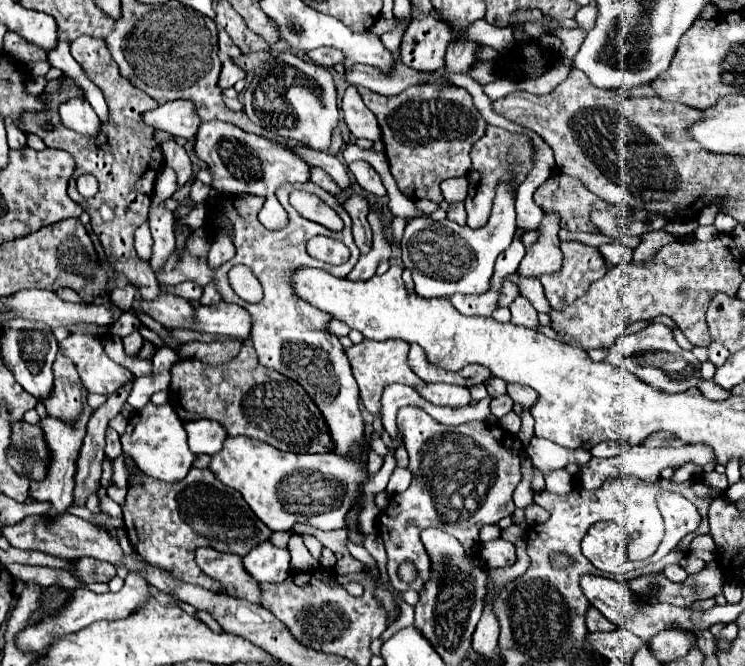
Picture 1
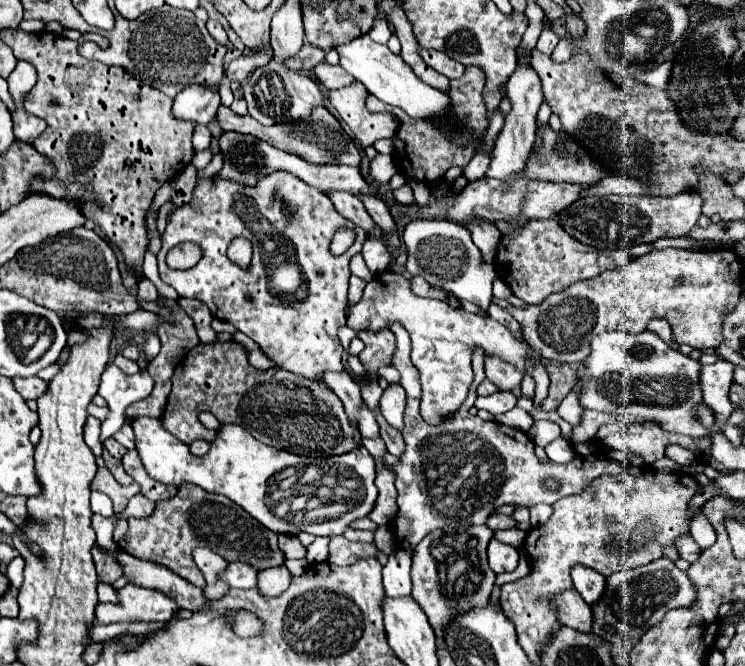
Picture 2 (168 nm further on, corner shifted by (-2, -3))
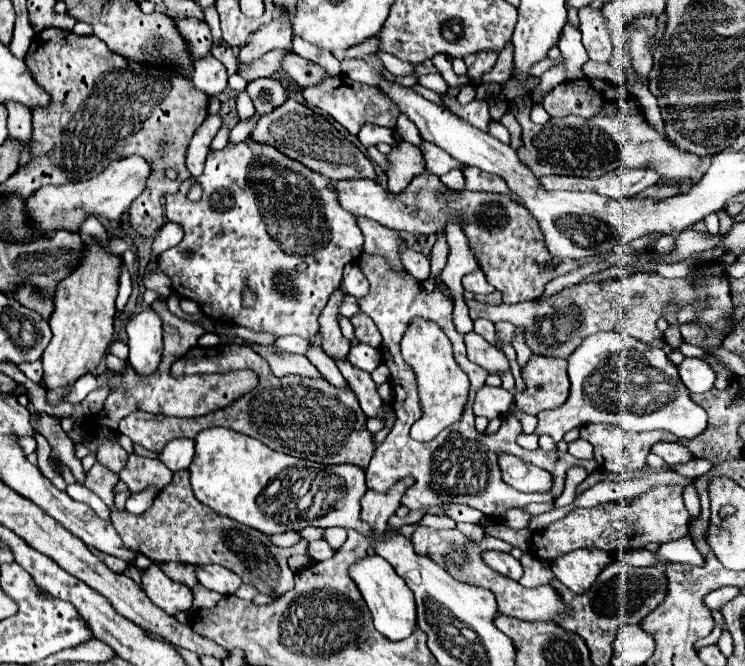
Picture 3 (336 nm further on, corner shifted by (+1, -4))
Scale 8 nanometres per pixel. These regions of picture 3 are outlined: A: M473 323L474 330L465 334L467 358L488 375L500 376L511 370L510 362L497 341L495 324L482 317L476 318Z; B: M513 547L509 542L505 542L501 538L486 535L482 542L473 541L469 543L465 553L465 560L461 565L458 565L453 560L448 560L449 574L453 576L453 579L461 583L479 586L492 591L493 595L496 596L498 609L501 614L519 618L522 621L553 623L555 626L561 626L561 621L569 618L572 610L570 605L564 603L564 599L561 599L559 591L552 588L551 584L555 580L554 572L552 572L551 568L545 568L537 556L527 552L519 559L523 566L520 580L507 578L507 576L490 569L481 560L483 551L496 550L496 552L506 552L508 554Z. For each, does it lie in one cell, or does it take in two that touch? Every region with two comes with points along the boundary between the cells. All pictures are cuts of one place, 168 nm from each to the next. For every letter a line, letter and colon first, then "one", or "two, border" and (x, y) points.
A: two, border (473, 331), (476, 331), (490, 343), (499, 346)
B: two, border (516, 581), (528, 588), (537, 585), (550, 585)

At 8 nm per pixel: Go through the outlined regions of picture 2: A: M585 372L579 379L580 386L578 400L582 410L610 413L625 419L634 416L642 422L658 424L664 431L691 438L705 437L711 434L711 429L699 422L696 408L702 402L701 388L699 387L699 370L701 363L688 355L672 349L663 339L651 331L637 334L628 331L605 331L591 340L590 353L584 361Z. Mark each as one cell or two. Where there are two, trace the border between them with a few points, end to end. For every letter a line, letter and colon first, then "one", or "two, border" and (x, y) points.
A: one

